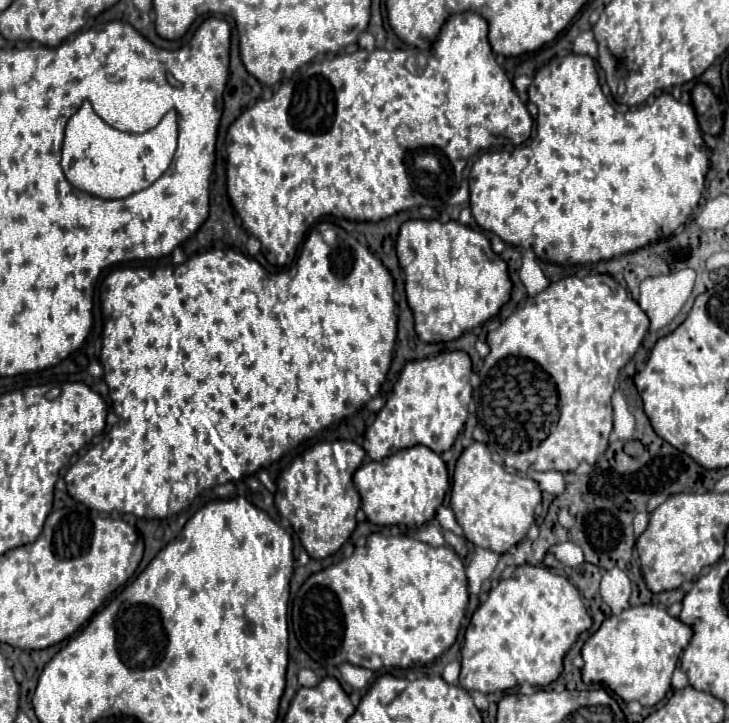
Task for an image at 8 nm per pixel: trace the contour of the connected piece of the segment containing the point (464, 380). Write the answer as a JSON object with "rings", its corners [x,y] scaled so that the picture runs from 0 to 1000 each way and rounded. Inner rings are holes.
{"rings":[[[608,485],[588,497],[558,499],[547,516],[547,524],[539,533],[536,549],[531,552],[525,566],[517,571],[517,580],[512,582],[512,588],[506,588],[501,596],[498,621],[503,624],[503,629],[512,638],[523,638],[525,632],[534,632],[536,627],[545,627],[547,621],[556,621],[564,615],[586,615],[597,627],[608,627],[619,621],[619,615],[624,613],[641,580],[641,560],[646,555],[643,519],[646,519],[646,497],[638,485]]]}

